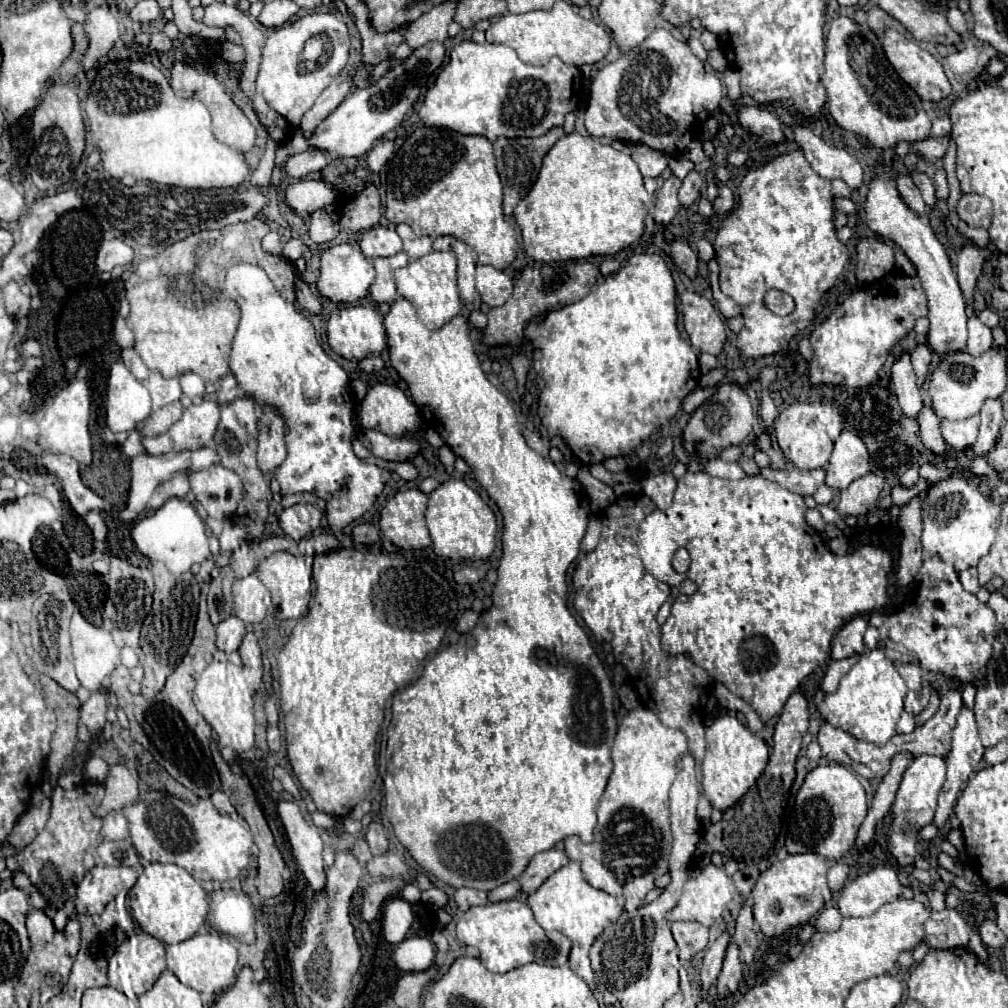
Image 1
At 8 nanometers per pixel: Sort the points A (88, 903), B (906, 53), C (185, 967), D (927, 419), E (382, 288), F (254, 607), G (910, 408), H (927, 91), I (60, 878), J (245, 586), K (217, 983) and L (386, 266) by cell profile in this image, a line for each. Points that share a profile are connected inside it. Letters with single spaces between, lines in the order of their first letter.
A
B H
C K
D
E L
F J
G
I

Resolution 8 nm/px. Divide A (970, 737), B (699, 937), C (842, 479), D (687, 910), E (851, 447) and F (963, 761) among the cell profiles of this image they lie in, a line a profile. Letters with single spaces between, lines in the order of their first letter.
A F
B
C E
D

